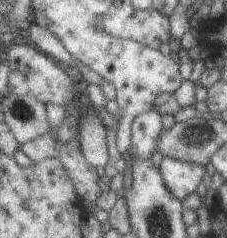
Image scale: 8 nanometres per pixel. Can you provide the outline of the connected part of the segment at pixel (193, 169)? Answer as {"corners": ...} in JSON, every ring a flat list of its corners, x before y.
{"corners":[[168,157,161,158,158,172,168,192,179,201,195,192,205,173,202,165]]}

